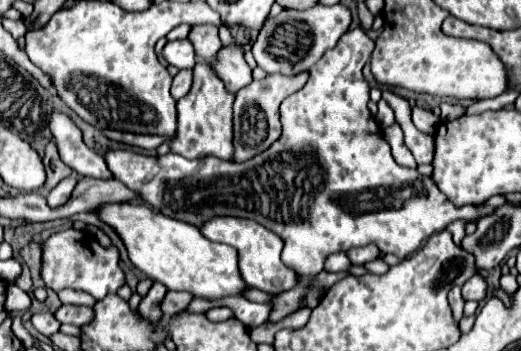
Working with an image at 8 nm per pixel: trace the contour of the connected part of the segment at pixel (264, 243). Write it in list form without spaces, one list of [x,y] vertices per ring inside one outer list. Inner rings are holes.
[[[214,216],[212,220],[206,220],[200,226],[200,232],[212,242],[222,242],[238,250],[240,276],[248,286],[268,294],[280,294],[298,284],[298,274],[280,260],[280,252],[284,248],[280,236],[276,236],[272,230],[264,228],[262,224],[236,216]]]

